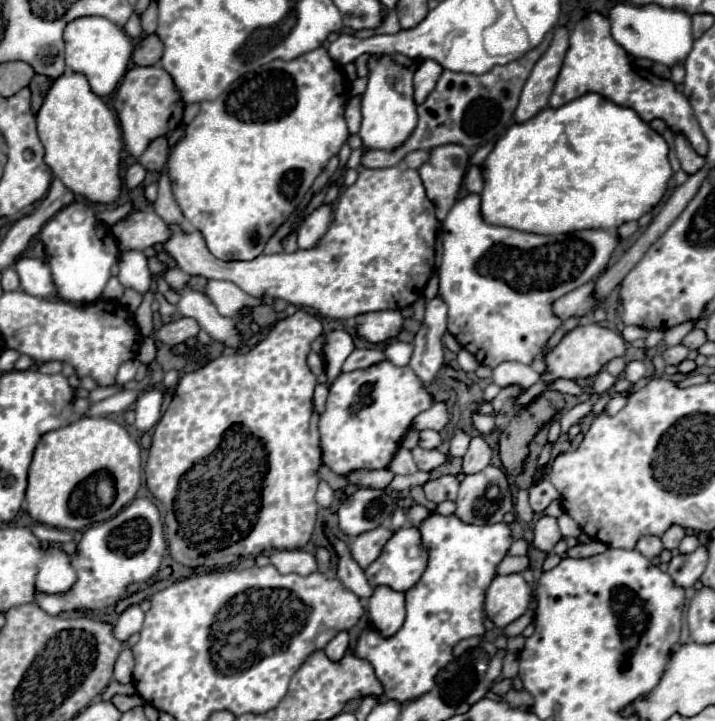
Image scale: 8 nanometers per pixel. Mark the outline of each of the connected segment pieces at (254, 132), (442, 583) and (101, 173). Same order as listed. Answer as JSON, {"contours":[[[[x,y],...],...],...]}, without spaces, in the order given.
{"contours":[[[[317,48],[317,50],[311,50],[311,52],[307,52],[307,54],[303,54],[295,60],[289,60],[289,62],[273,60],[273,62],[261,66],[259,70],[249,72],[249,74],[241,76],[239,80],[235,80],[221,96],[217,96],[217,100],[201,102],[199,114],[185,128],[183,138],[171,148],[167,170],[169,170],[175,202],[179,204],[185,220],[203,234],[205,244],[207,244],[209,252],[215,258],[219,258],[223,262],[231,262],[231,260],[255,260],[259,254],[263,254],[265,244],[269,242],[269,238],[273,238],[277,234],[277,228],[293,216],[299,202],[311,190],[315,178],[325,170],[329,158],[339,154],[341,146],[347,142],[349,132],[347,132],[347,124],[345,124],[345,116],[343,116],[345,104],[347,104],[347,98],[349,98],[347,94],[349,94],[349,82],[345,80],[345,74],[343,74],[341,66],[333,64],[333,60],[329,60],[329,54],[327,54],[325,48]]],[[[431,514],[419,530],[429,552],[429,564],[421,580],[405,592],[407,618],[403,628],[393,638],[383,638],[373,628],[365,628],[355,648],[357,656],[373,664],[385,696],[401,702],[415,700],[435,686],[437,672],[453,658],[451,650],[459,640],[485,634],[485,590],[511,546],[511,530],[505,522],[481,528],[461,524],[457,516]]],[[[67,70],[53,80],[43,104],[37,112],[37,134],[45,148],[45,164],[75,194],[83,194],[91,202],[109,204],[121,192],[121,130],[115,112],[93,94],[87,78]]]]}

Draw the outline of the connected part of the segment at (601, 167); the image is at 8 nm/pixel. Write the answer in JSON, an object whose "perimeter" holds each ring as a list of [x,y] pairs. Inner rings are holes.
{"perimeter":[[[585,94],[581,98],[571,100],[569,104],[561,108],[545,108],[537,116],[533,116],[529,122],[513,124],[493,146],[485,162],[481,164],[483,170],[483,192],[481,192],[481,216],[487,224],[497,224],[505,228],[515,228],[521,232],[533,232],[533,234],[567,234],[575,230],[587,230],[587,228],[617,228],[623,222],[639,220],[641,214],[653,210],[659,200],[663,198],[667,190],[667,180],[671,176],[671,166],[667,160],[667,142],[655,134],[649,124],[645,124],[631,108],[621,108],[613,104],[611,100],[605,100],[599,94]]]}

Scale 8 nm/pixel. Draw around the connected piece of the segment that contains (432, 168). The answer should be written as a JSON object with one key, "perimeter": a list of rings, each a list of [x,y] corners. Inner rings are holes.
{"perimeter":[[[443,144],[429,150],[429,160],[419,168],[427,196],[435,204],[437,218],[441,222],[455,204],[467,166],[469,154],[465,148],[459,144]]]}

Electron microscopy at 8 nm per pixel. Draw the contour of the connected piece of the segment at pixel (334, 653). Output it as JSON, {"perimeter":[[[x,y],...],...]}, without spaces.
{"perimeter":[[[341,630],[327,646],[325,646],[325,654],[331,658],[331,660],[339,660],[349,648],[349,634],[345,630]]]}

